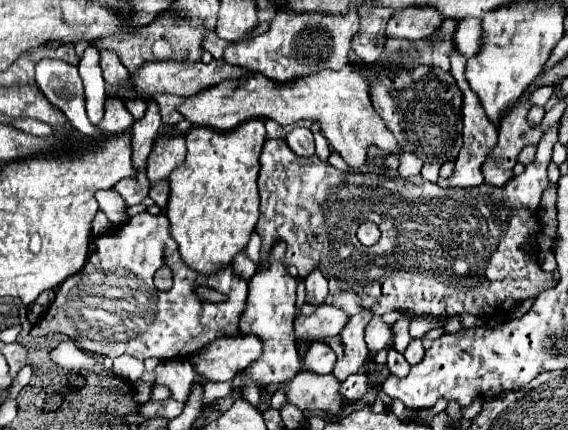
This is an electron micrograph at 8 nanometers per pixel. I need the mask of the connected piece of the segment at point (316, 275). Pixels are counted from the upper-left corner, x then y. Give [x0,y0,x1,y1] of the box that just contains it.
[304,269,328,305]

